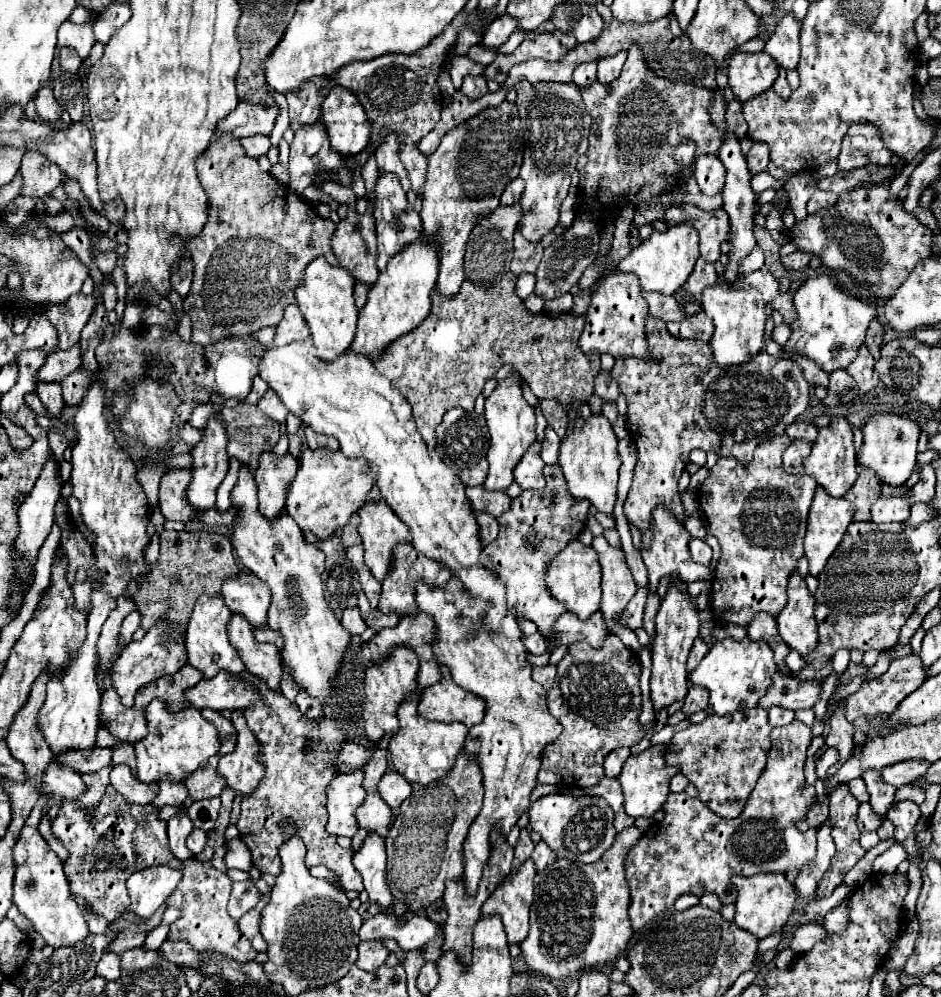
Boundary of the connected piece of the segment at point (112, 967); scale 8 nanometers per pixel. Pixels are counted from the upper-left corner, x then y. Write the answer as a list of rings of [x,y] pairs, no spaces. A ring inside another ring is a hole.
[[[105,953],[97,963],[97,975],[107,981],[117,981],[121,977],[121,959],[115,953]]]

